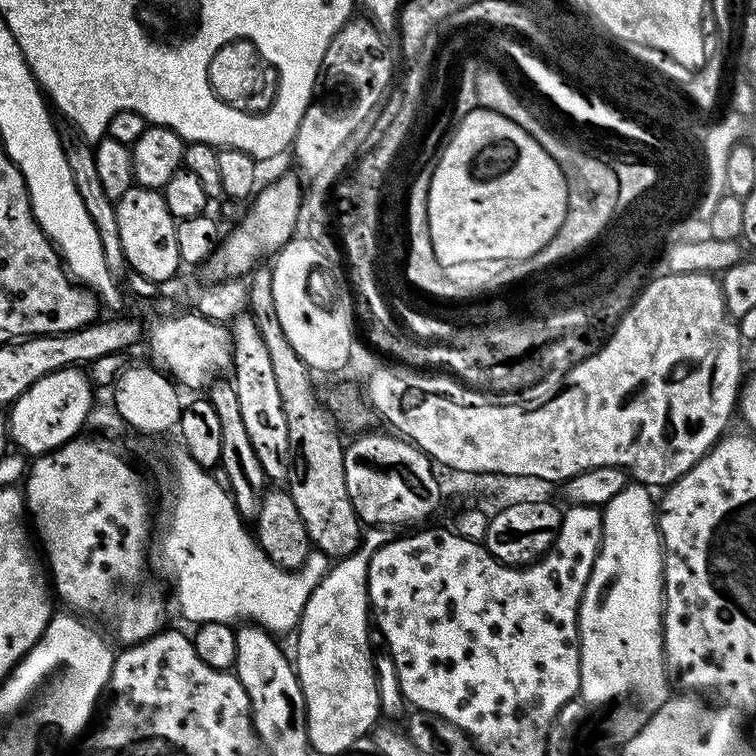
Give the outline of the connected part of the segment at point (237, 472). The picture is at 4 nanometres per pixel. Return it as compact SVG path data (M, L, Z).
M228 378L213 380L207 389L206 399L210 405L214 406L221 426L219 471L224 471L223 479L226 481L226 487L231 492L232 501L236 503L236 509L240 511L241 517L248 522L255 521L260 509L260 497L266 488L266 477L258 462L258 454L254 454L254 446L250 446L250 438L246 434L246 426L242 422L242 409L238 407L235 383Z

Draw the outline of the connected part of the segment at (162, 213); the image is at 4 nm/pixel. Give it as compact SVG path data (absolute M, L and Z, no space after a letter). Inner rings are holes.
M133 186L115 201L115 209L118 235L125 252L127 267L142 274L142 278L157 282L175 277L182 268L178 254L177 221L170 214L170 206L166 206L163 191Z

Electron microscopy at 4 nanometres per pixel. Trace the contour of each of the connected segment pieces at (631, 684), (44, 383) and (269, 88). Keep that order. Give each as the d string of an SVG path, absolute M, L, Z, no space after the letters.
M636 482L614 494L614 498L603 505L602 542L580 603L578 696L589 708L598 710L603 727L605 724L621 738L638 734L638 730L658 714L670 695L669 673L664 663L664 544L656 524L658 504L648 492L651 491L645 485Z
M74 366L63 368L57 372L46 374L46 378L38 378L30 390L10 405L10 414L7 413L8 435L11 443L16 444L28 455L28 458L45 456L47 452L55 452L70 440L81 435L80 427L90 420L90 413L94 407L92 401L94 385L87 371Z
M236 36L223 40L219 50L212 52L212 60L206 61L204 85L222 112L235 116L268 116L268 112L276 108L276 100L280 100L282 74L279 66L268 60L256 40Z

